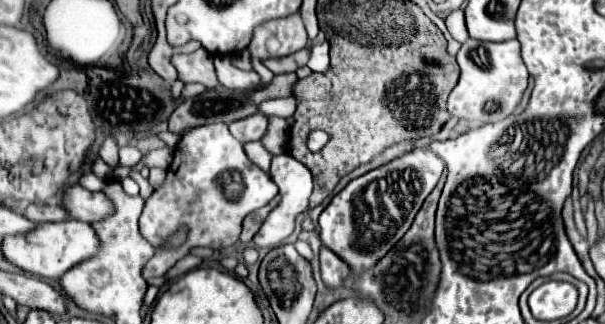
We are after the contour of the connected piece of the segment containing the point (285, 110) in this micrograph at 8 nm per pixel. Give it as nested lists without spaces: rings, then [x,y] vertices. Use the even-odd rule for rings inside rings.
[[[275,98],[275,100],[265,100],[259,104],[259,112],[265,116],[281,116],[281,118],[291,118],[295,112],[295,98]]]

